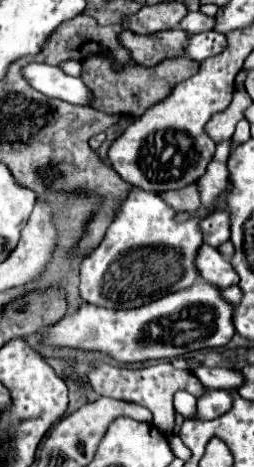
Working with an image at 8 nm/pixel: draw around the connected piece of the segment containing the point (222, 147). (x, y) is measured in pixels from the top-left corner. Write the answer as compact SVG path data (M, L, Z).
M221 142L217 144L217 152L205 172L205 176L199 180L199 194L201 194L201 208L197 212L201 212L203 216L207 214L207 210L211 206L215 206L219 194L225 190L227 186L227 158L229 158L229 146L231 142Z

